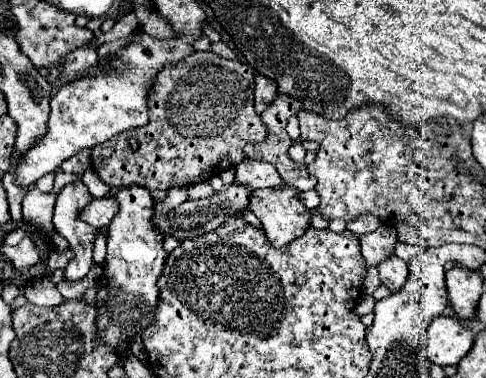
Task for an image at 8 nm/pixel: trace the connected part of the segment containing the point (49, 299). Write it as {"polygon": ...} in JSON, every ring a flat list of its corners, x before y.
{"polygon":[[33,281,25,287,25,297,33,305,59,305,61,295,51,281]]}

